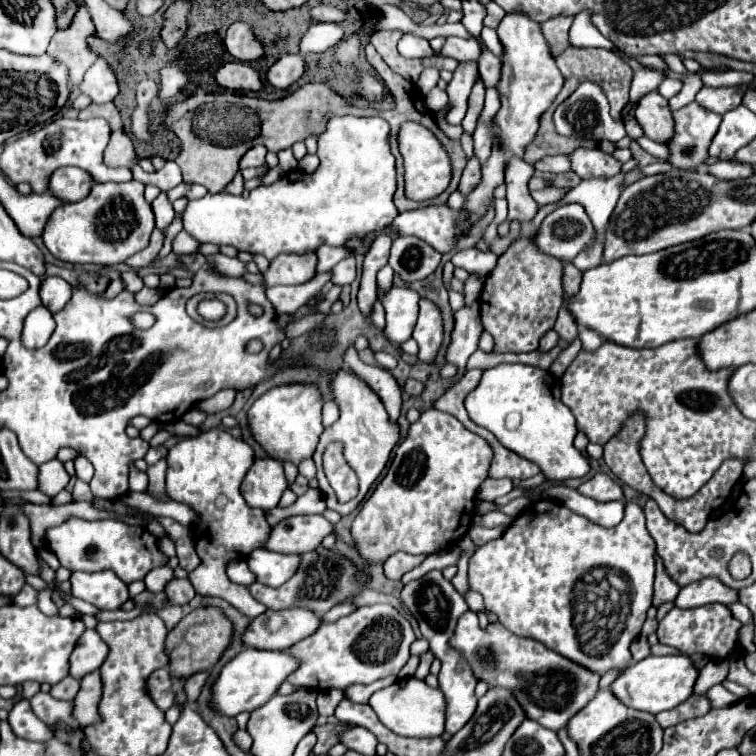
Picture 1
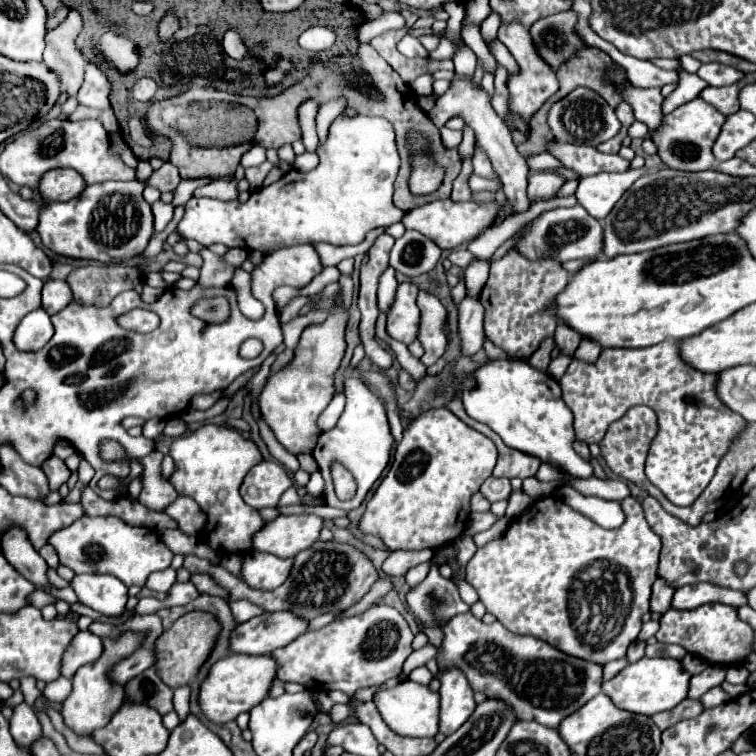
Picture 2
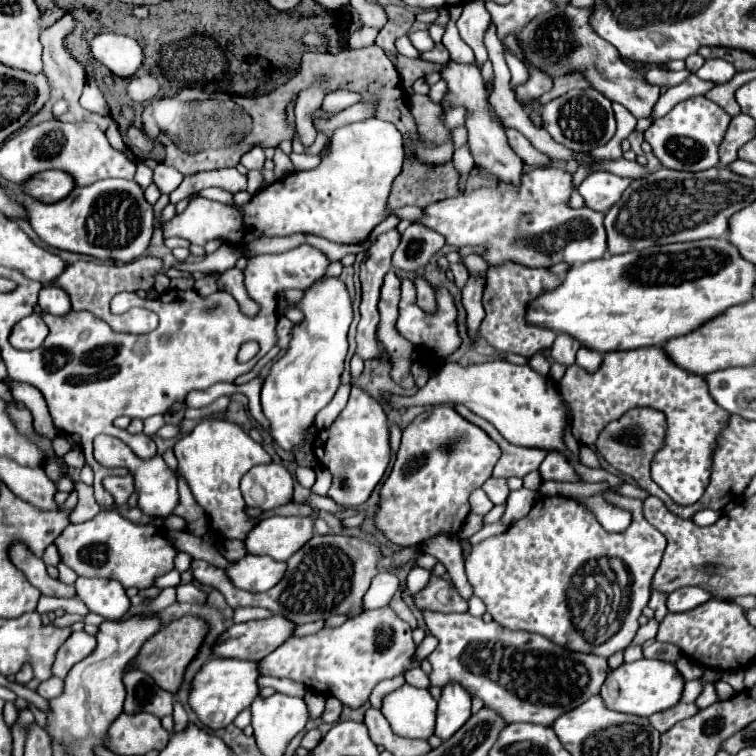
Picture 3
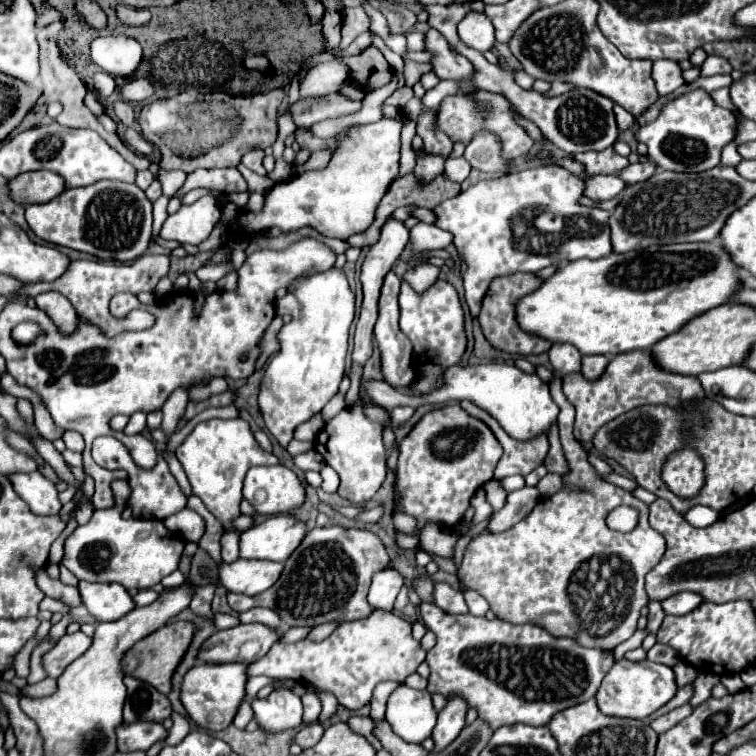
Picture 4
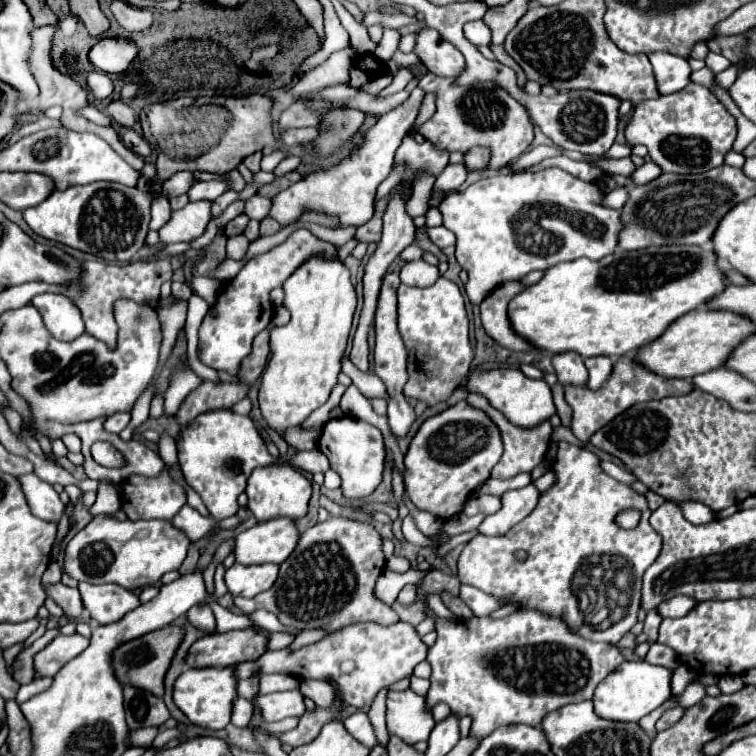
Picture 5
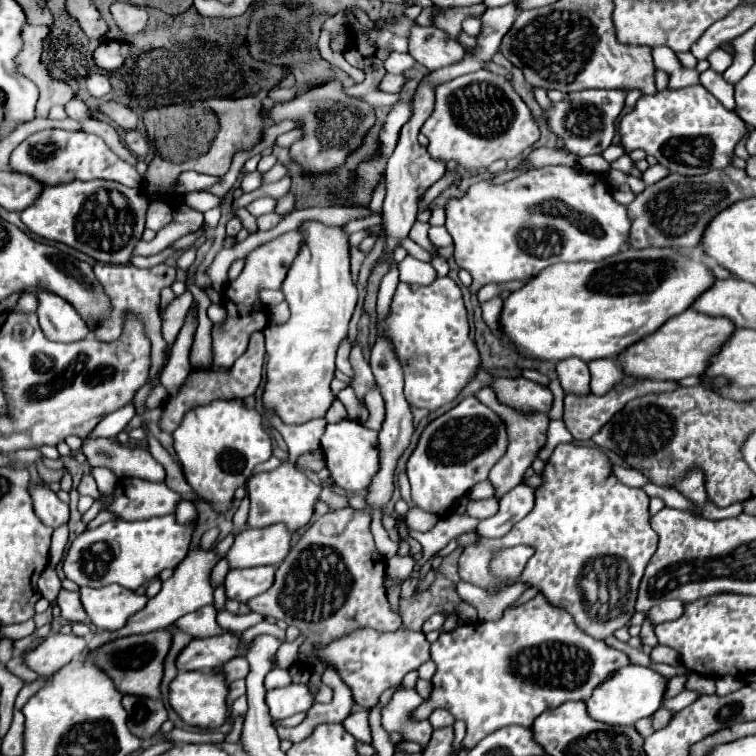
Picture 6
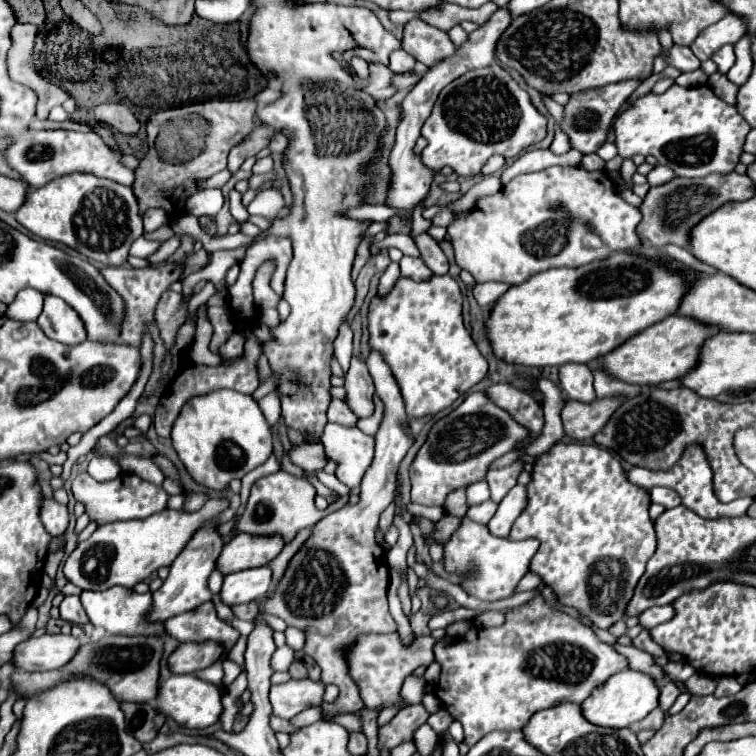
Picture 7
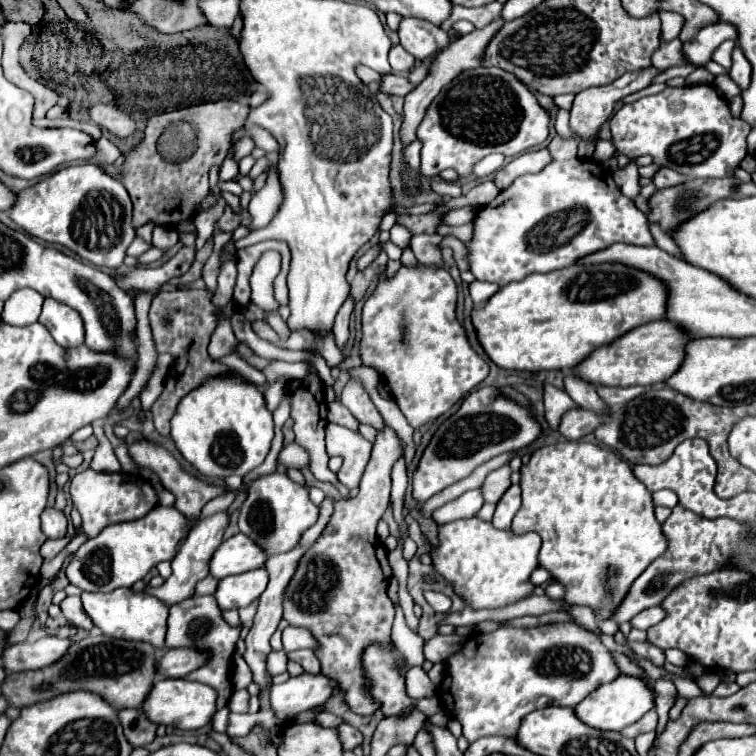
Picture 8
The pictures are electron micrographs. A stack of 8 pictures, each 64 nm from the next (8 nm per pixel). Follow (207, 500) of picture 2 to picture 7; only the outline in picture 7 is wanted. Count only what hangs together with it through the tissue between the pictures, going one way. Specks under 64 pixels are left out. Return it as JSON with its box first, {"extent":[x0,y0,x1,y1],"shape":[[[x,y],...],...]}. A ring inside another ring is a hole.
{"extent":[172,390,272,490],"shape":[[[212,390],[184,404],[172,426],[172,444],[196,482],[210,490],[224,490],[232,478],[242,478],[268,460],[272,430],[252,394]]]}

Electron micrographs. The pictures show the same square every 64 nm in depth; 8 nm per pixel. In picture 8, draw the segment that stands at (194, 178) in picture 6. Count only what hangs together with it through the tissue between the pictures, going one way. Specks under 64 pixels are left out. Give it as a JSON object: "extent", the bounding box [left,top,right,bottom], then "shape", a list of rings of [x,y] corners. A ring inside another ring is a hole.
{"extent":[220,150,238,180],"shape":[[[228,150],[228,158],[222,162],[222,168],[220,168],[220,180],[233,180],[236,176],[238,176],[238,173],[238,163],[234,160],[234,158],[232,158],[232,150]]]}

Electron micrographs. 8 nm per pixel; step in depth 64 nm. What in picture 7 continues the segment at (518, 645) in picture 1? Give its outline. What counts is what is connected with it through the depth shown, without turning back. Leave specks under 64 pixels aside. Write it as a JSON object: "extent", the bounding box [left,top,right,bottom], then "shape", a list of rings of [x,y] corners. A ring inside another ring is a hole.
{"extent":[378,594,628,750],"shape":[[[542,594],[514,612],[508,612],[506,622],[498,628],[482,628],[474,634],[470,628],[466,636],[450,646],[444,646],[442,642],[436,644],[436,662],[442,666],[442,674],[434,694],[450,712],[450,716],[460,720],[464,726],[464,742],[468,746],[476,744],[494,730],[522,730],[528,718],[538,710],[552,708],[562,702],[582,704],[596,686],[604,684],[612,674],[628,668],[628,662],[622,654],[600,642],[590,628],[572,616],[550,608]],[[424,706],[402,708],[388,724],[378,726],[378,750],[392,750],[402,742],[410,742],[414,732],[426,722],[428,712]]]}

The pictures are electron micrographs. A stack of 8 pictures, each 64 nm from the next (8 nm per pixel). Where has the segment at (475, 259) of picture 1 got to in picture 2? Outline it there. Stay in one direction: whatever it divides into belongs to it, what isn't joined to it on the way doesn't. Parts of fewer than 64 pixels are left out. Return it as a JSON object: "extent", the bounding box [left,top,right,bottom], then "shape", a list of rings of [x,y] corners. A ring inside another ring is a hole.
{"extent":[448,248,474,268],"shape":[[[456,248],[456,250],[452,250],[452,252],[450,252],[448,260],[450,260],[454,266],[466,268],[466,266],[468,266],[468,262],[472,262],[472,260],[474,260],[474,256],[472,256],[466,248]]]}

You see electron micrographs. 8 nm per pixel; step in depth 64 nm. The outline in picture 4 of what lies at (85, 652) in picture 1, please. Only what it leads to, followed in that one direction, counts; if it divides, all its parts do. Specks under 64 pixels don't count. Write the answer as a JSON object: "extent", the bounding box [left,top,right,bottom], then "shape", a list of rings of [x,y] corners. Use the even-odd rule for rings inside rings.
{"extent":[44,632,92,678],"shape":[[[82,632],[76,634],[64,634],[54,646],[52,650],[48,650],[48,654],[44,654],[44,670],[50,678],[58,678],[64,668],[74,662],[78,656],[82,656],[92,644],[92,638],[88,638]]]}

